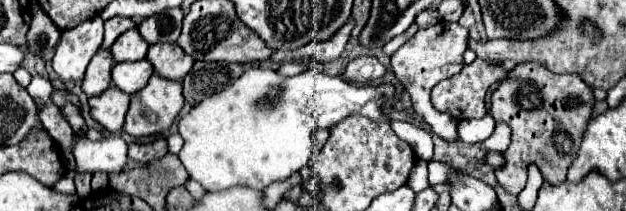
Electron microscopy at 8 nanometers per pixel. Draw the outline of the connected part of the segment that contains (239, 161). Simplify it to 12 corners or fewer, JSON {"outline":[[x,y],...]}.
{"outline":[[250,68],[180,118],[178,158],[206,192],[264,190],[308,164],[312,132],[388,120],[390,84]]}

